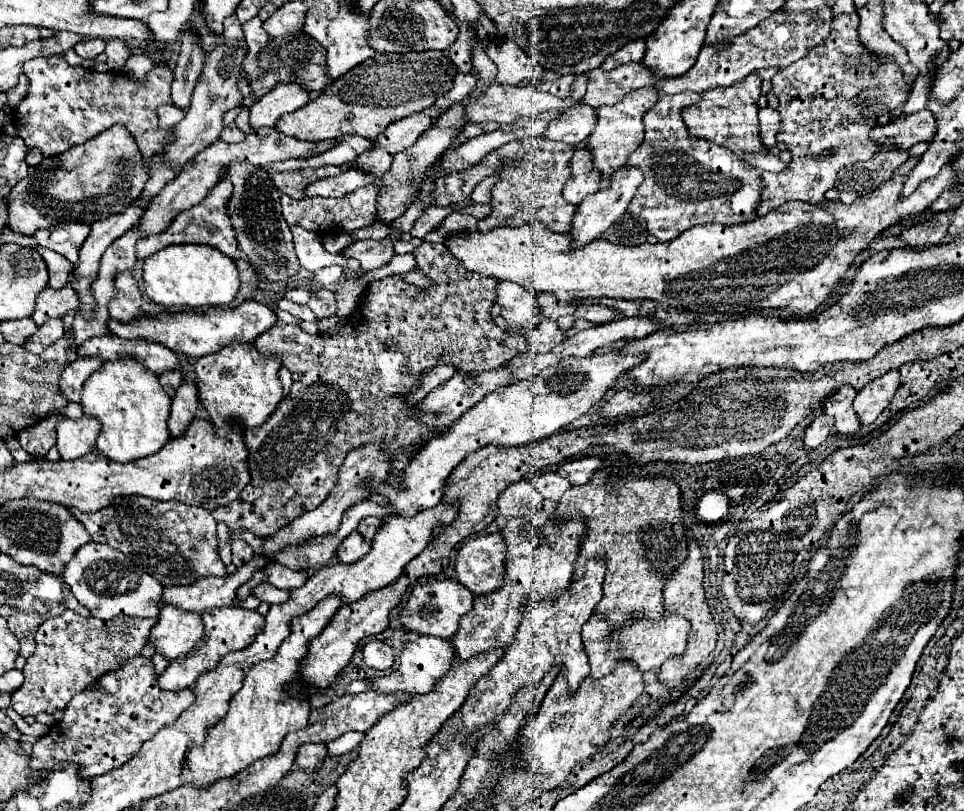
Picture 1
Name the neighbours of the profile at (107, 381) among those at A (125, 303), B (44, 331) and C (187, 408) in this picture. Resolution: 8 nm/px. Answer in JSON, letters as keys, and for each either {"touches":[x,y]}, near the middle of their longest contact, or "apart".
{"A":"apart","B":"apart","C":{"touches":[168,418]}}

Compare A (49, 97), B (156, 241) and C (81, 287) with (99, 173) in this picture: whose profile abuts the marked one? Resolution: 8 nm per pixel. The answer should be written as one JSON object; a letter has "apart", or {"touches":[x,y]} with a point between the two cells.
{"A":{"touches":[101,133]},"B":"apart","C":{"touches":[116,213]}}

